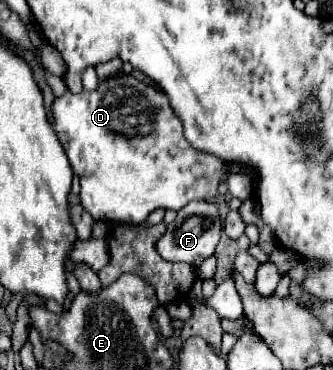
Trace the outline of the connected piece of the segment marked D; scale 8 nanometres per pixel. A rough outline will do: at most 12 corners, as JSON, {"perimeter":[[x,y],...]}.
{"perimeter":[[116,73],[50,115],[94,221],[210,201],[160,87]]}

